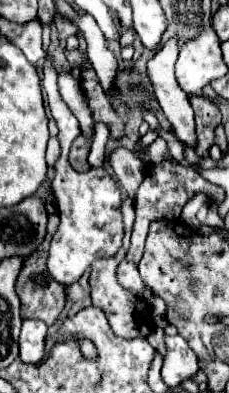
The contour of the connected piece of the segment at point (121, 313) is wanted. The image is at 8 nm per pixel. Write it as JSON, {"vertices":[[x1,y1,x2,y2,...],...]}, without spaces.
{"vertices":[[127,197,122,202,122,215,124,223,124,245,122,249,110,257,110,259,100,259,92,263,92,273,90,273,90,289,92,289,92,305,102,309,108,317,108,323,112,327,112,331,124,339,148,339,148,335,154,331,154,323,152,323,152,315,150,315,150,307,146,301,132,297,132,293,128,293,128,289,124,289,118,281,116,281,116,267,118,263,124,259,128,247,130,247,130,231,133,229,135,221,134,200]]}

